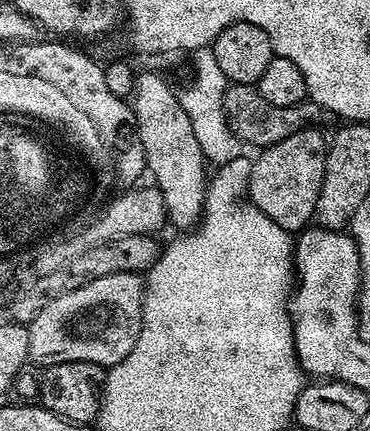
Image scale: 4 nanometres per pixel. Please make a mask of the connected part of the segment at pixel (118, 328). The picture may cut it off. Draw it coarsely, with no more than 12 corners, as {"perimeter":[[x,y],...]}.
{"perimeter":[[143,277],[60,294],[28,325],[35,365],[128,358]]}

